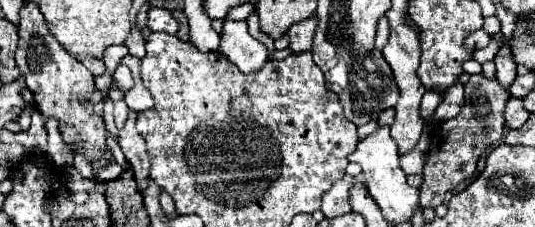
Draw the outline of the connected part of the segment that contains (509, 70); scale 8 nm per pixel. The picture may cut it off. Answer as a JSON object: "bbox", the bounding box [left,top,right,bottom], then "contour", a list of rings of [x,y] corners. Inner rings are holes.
{"bbox":[495,44,515,90],"contour":[[[501,44],[497,56],[495,56],[495,66],[497,66],[497,78],[499,78],[499,84],[509,90],[509,86],[513,84],[515,80],[515,62],[511,62],[511,58],[507,58],[507,44]]]}

